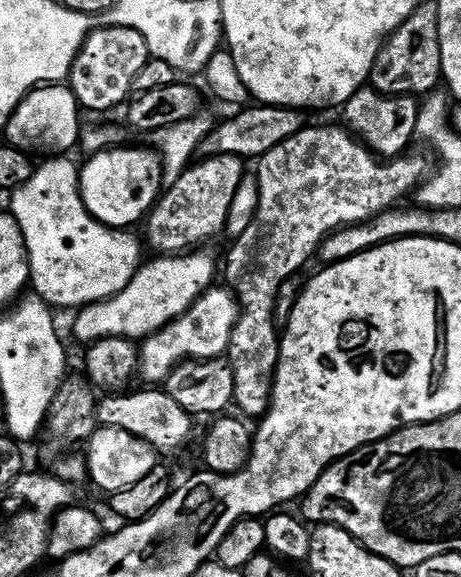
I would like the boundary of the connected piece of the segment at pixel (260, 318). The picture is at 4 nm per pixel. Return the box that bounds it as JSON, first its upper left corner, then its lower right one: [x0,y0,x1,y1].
[222,126,430,418]

